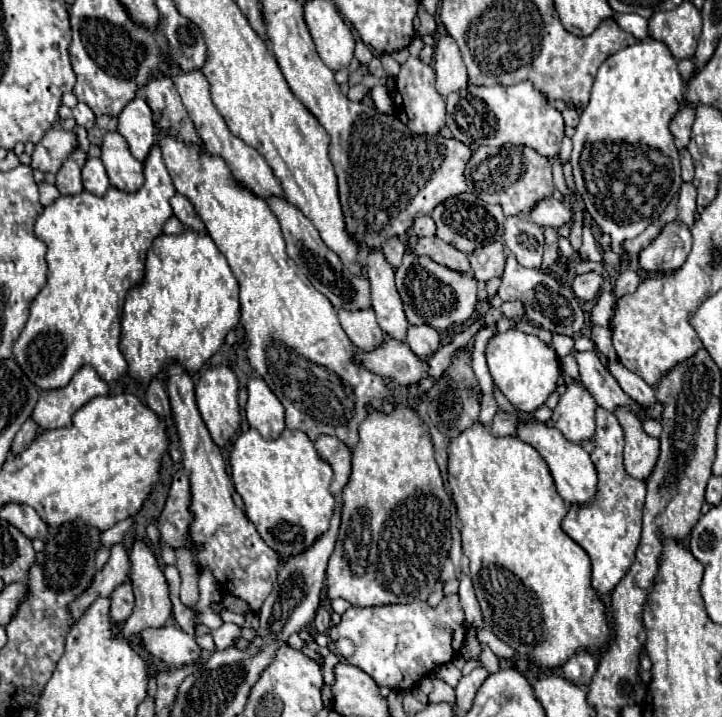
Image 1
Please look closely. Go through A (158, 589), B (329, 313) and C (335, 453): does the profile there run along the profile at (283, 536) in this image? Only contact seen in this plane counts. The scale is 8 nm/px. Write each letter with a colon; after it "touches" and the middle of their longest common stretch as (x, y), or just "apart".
A: apart
B: touches (302, 432)
C: touches (330, 468)

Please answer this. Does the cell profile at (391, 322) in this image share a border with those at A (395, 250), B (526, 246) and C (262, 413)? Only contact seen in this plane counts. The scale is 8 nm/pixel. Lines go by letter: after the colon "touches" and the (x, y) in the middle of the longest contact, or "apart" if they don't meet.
A: touches (386, 261)
B: apart
C: apart

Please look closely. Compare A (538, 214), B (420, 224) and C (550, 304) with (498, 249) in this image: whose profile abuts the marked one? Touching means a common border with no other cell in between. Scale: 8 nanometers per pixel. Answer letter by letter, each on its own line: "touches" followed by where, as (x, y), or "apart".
A: apart
B: apart
C: touches (504, 265)

